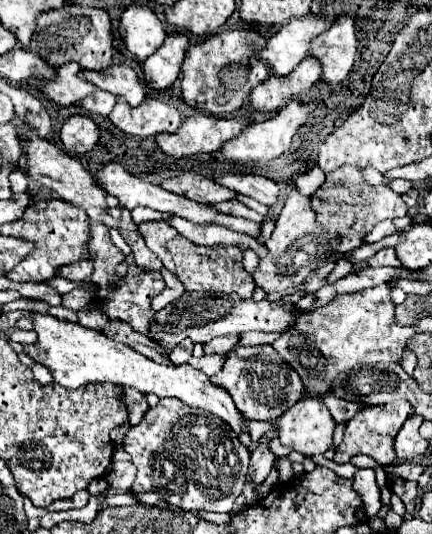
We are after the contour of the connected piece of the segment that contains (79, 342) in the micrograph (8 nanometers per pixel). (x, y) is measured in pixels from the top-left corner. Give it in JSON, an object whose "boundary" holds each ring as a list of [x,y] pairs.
{"boundary":[[[31,313],[29,321],[33,323],[37,341],[33,345],[25,345],[25,353],[31,359],[35,359],[37,363],[49,367],[55,381],[61,383],[63,387],[79,389],[89,383],[111,381],[115,385],[135,387],[141,393],[155,393],[157,397],[177,397],[183,403],[187,403],[189,407],[199,407],[199,409],[215,413],[225,423],[229,423],[235,433],[245,429],[245,423],[241,421],[243,417],[241,417],[239,409],[235,407],[231,395],[225,389],[213,385],[205,373],[193,369],[191,365],[187,365],[187,363],[159,365],[159,363],[143,357],[129,345],[123,345],[123,343],[117,343],[117,341],[105,337],[101,331],[85,329],[79,323],[63,321],[63,319],[51,317],[49,313],[47,315]]]}

